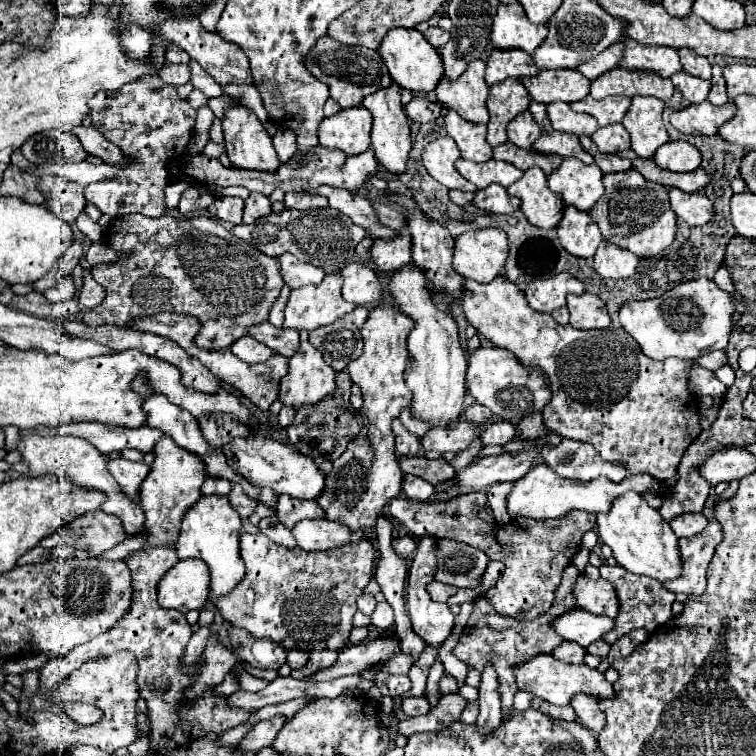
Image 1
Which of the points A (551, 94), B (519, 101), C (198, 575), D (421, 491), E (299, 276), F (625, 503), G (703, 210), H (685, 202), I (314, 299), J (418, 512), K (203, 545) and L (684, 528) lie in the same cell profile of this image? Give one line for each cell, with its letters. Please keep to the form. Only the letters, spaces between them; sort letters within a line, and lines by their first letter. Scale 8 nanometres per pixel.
A
B
C
D
E
F
G H
I
J
K
L

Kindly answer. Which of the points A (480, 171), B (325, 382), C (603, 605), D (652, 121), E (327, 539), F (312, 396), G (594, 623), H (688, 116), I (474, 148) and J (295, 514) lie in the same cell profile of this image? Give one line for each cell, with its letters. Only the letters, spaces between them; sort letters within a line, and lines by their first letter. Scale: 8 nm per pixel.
A
B F
C
D
E
G
H
I
J

